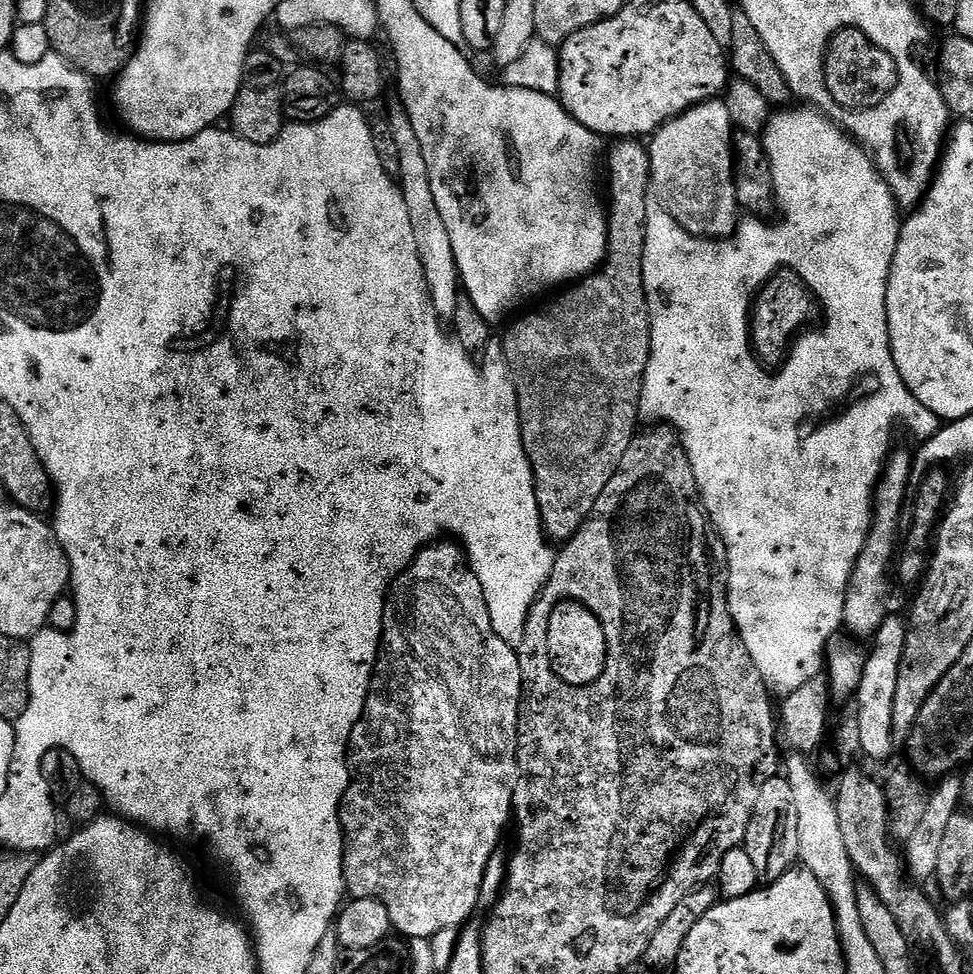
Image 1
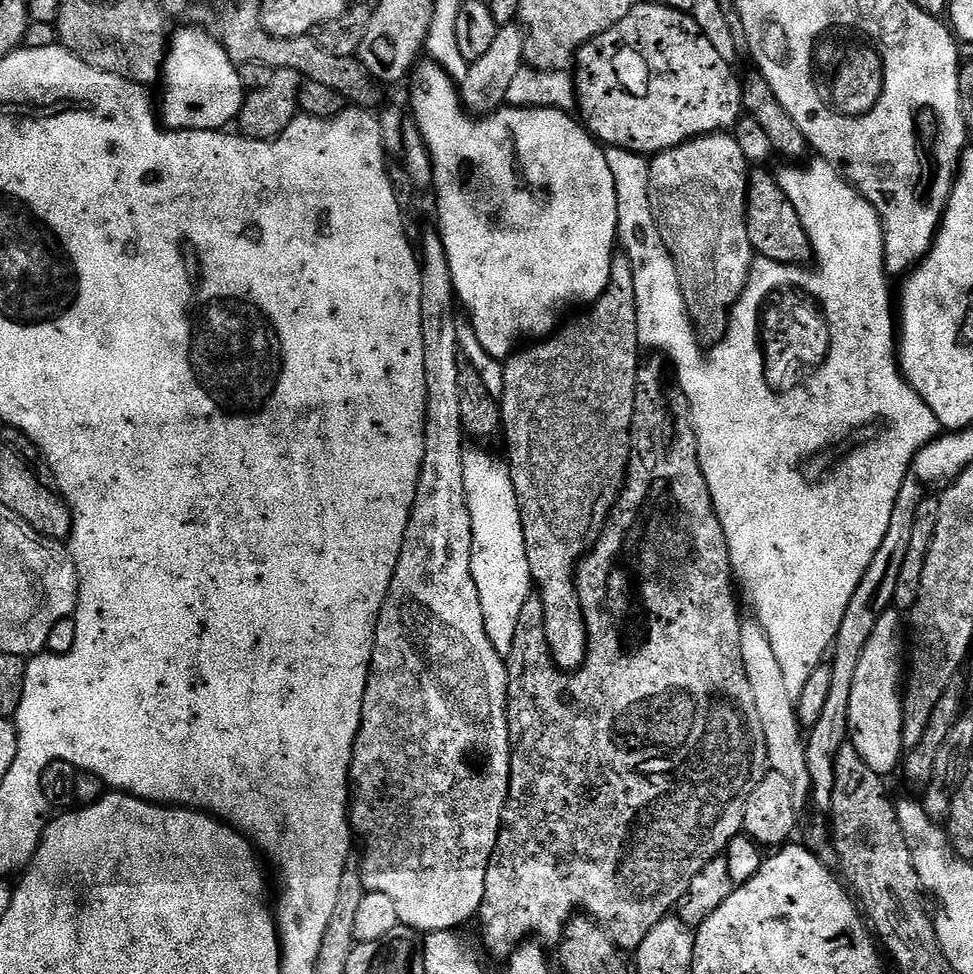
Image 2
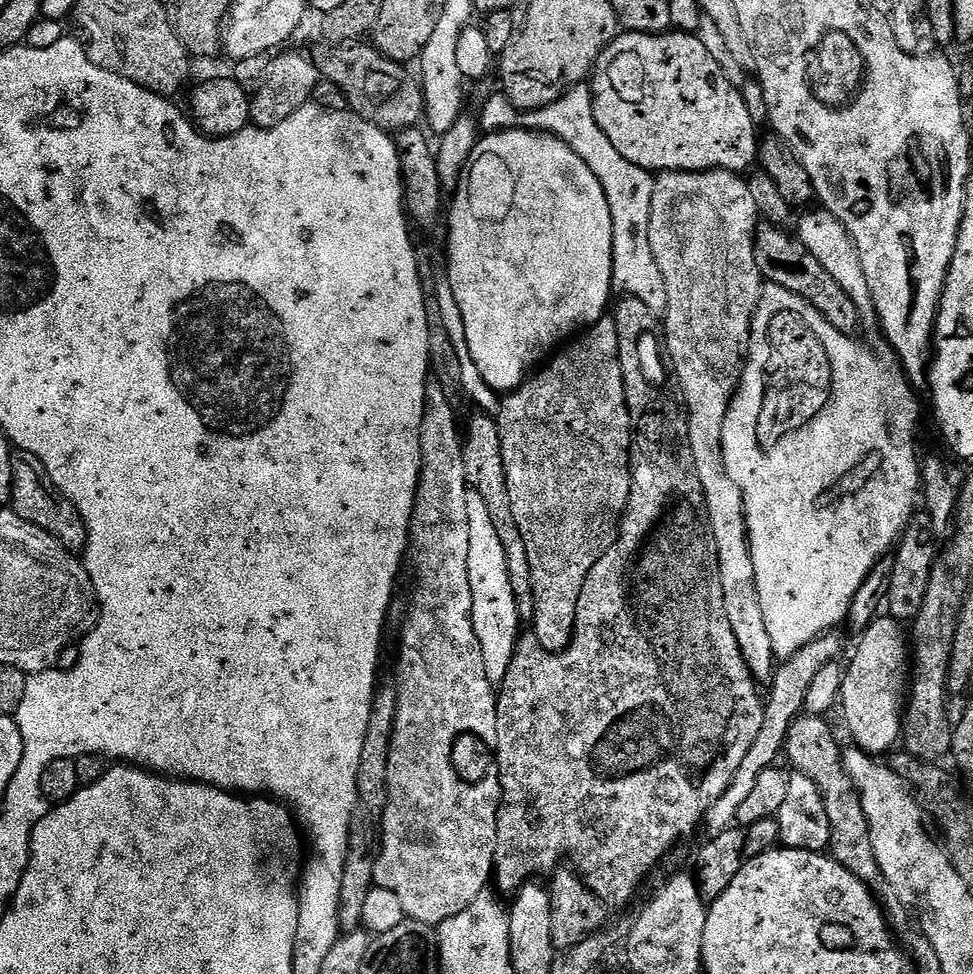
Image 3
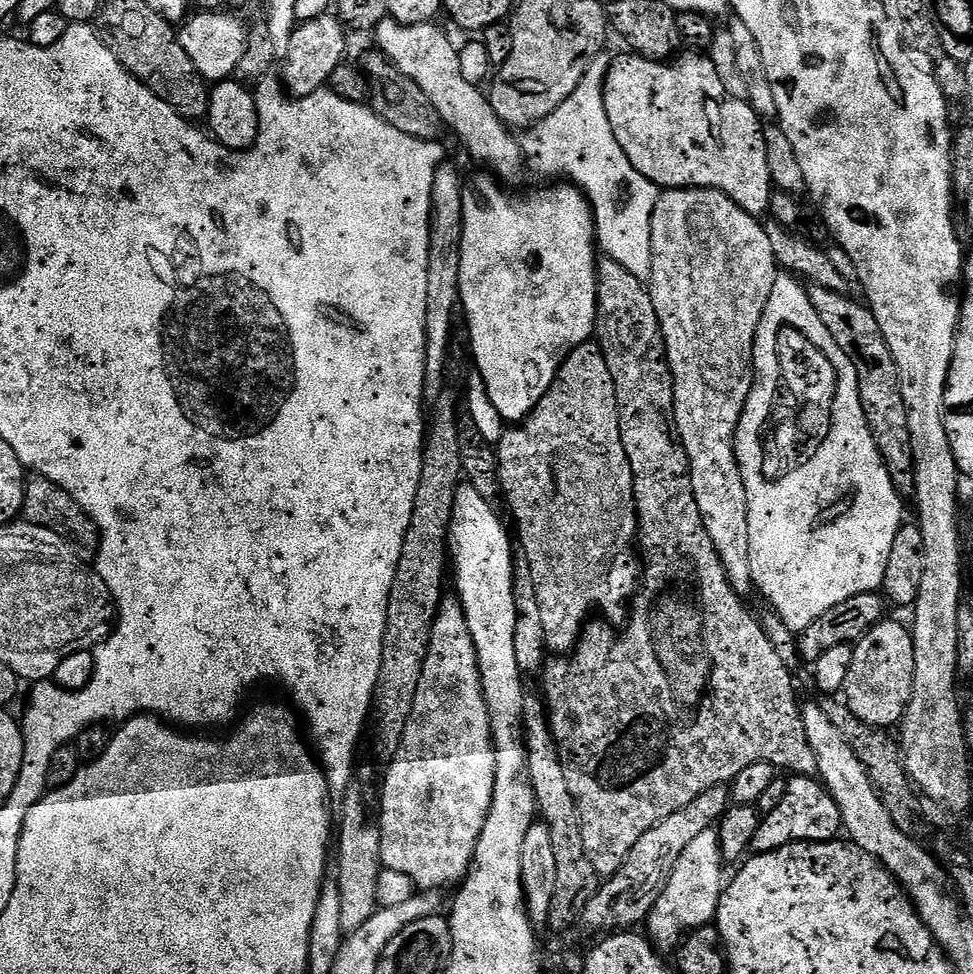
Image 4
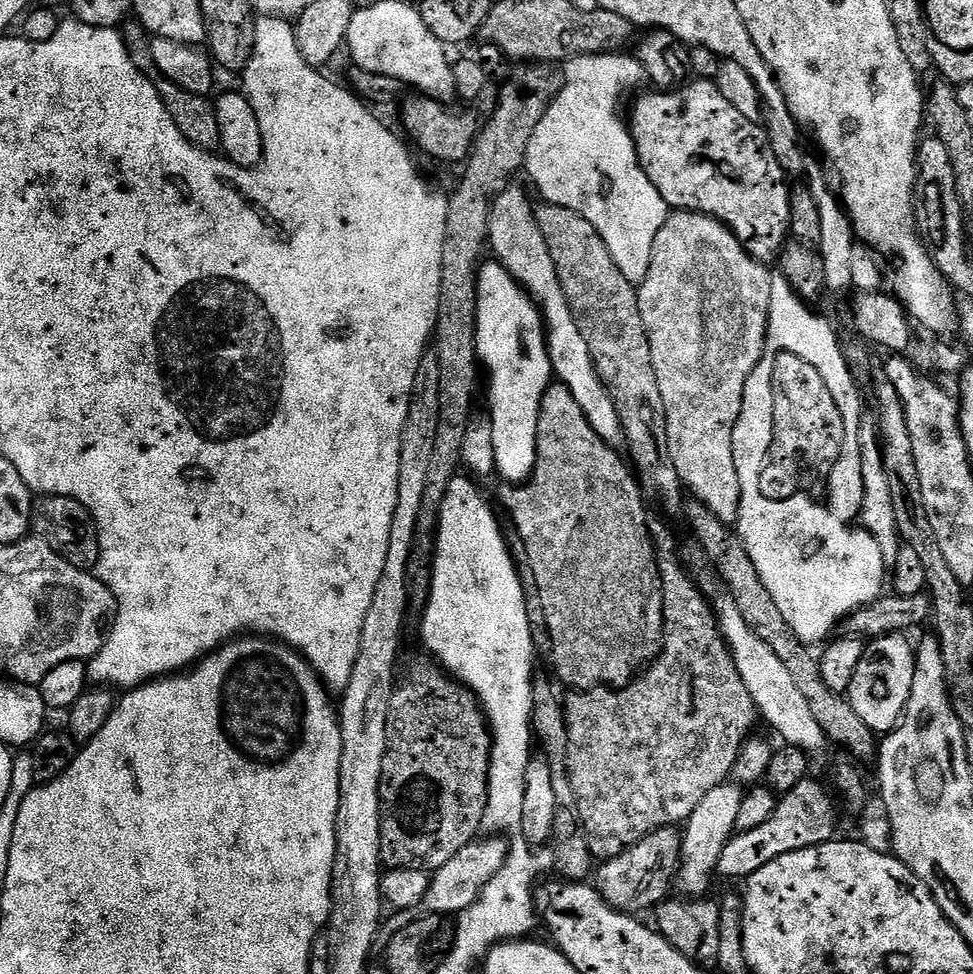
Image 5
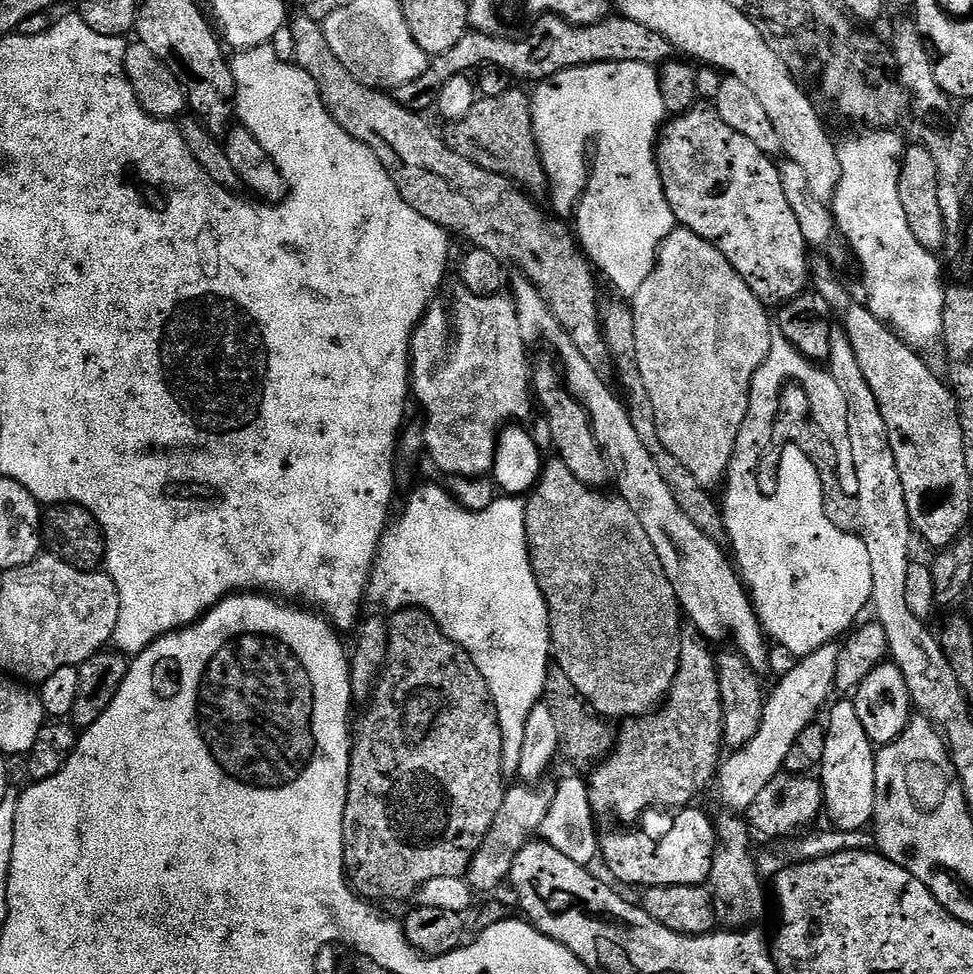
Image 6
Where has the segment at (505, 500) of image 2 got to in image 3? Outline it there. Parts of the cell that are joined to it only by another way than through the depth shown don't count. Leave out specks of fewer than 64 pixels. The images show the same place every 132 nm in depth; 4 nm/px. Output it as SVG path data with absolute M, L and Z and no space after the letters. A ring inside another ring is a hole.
M469 491L466 510L470 510L470 590L474 594L472 621L474 634L482 646L482 658L486 662L486 674L494 686L499 686L510 670L516 642L521 635L522 621L515 604L514 591L507 574L506 554L498 540L498 533L490 522L486 504L476 492Z

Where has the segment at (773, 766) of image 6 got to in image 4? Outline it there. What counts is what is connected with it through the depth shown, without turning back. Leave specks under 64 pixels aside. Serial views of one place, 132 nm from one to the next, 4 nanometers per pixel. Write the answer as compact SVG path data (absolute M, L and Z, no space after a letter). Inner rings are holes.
M707 828L686 846L685 852L678 854L674 874L666 882L666 890L654 902L646 921L646 936L661 953L668 954L679 948L680 941L693 928L706 928L715 921L720 905L720 894L726 887L726 875L720 869L725 858L720 852L720 834L716 828Z

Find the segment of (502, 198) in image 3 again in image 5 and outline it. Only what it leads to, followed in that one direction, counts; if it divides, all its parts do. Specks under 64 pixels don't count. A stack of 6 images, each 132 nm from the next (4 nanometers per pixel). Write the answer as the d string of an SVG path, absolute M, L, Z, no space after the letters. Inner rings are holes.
M499 262L481 263L479 273L476 277L476 355L479 363L488 371L488 404L492 407L492 415L490 421L493 428L493 444L494 458L496 459L496 472L504 480L509 480L509 485L519 486L532 475L534 466L536 465L536 439L538 438L538 414L540 413L540 403L546 394L548 385L553 383L554 373L552 371L552 363L550 362L550 354L548 353L548 334L544 317L537 307L535 300L528 295L528 292L522 285L507 272L507 270Z

